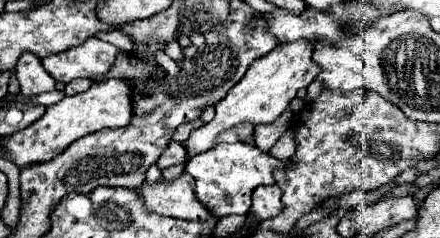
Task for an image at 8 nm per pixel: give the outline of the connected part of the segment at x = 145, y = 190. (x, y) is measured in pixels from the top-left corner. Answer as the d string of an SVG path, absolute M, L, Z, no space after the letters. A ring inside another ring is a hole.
M184 172L174 182L160 180L156 184L144 184L138 194L144 198L146 208L156 214L206 222L212 218L212 212L208 212L208 208L196 198L194 186L196 180L188 172Z

